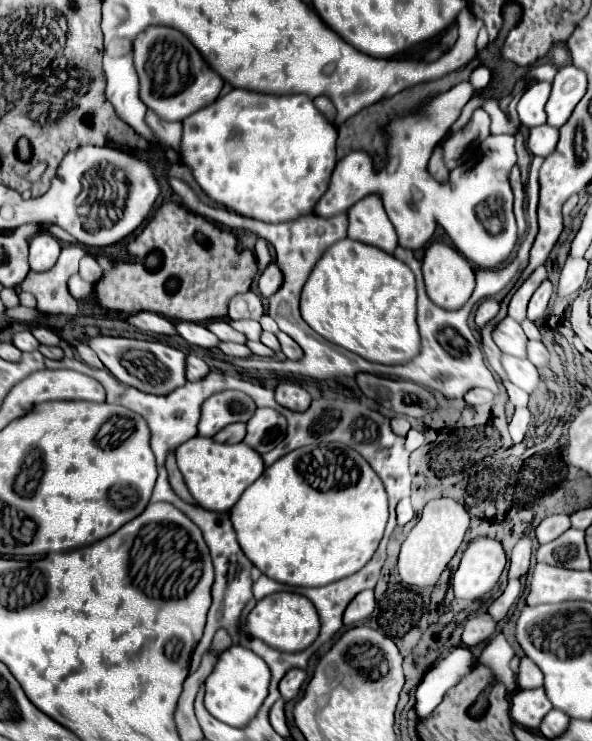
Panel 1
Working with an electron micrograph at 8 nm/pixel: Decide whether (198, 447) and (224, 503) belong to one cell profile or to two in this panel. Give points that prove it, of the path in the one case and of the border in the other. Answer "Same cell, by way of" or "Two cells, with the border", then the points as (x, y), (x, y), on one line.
Same cell, by way of (210, 459)

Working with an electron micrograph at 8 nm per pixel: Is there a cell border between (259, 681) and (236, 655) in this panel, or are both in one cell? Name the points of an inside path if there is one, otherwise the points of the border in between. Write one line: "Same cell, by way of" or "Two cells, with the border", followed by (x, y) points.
Same cell, by way of (263, 675)

